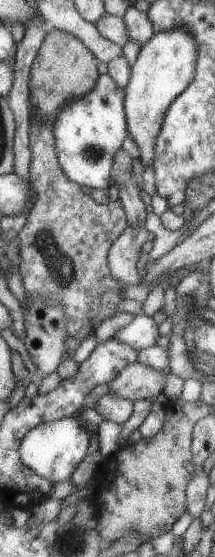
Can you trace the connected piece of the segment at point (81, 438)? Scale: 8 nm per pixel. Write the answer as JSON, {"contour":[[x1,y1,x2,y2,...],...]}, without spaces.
{"contour":[[69,416,36,425,24,435,17,451,24,466,42,478,56,483,66,480,74,472,76,465,86,456,88,442,87,429,75,416]]}

